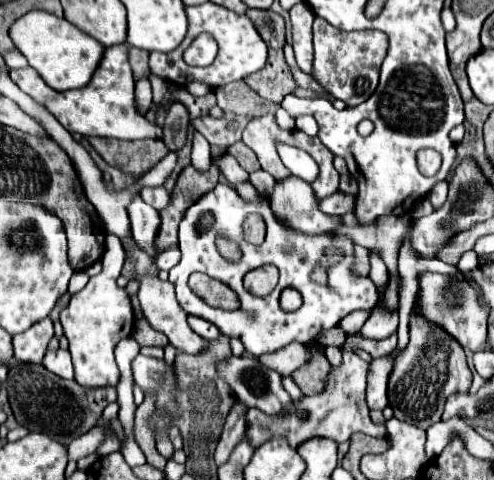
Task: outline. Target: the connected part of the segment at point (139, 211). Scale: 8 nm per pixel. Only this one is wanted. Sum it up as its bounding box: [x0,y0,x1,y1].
[128,196,160,260]

